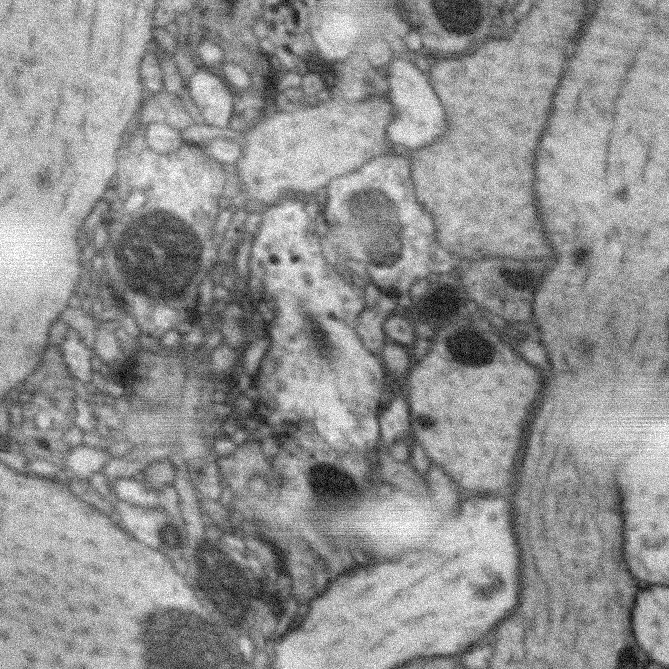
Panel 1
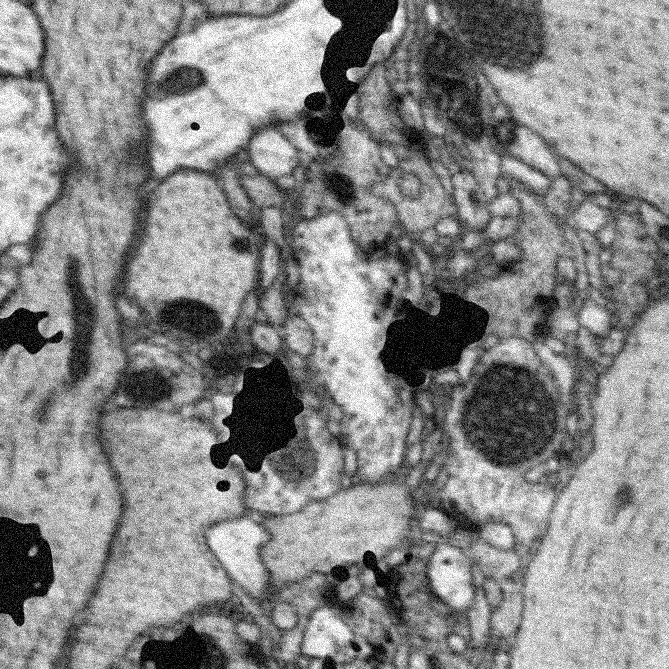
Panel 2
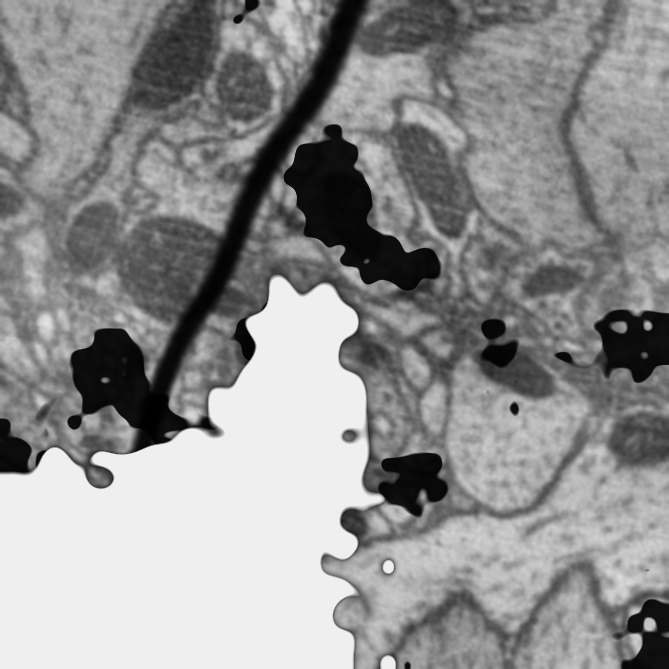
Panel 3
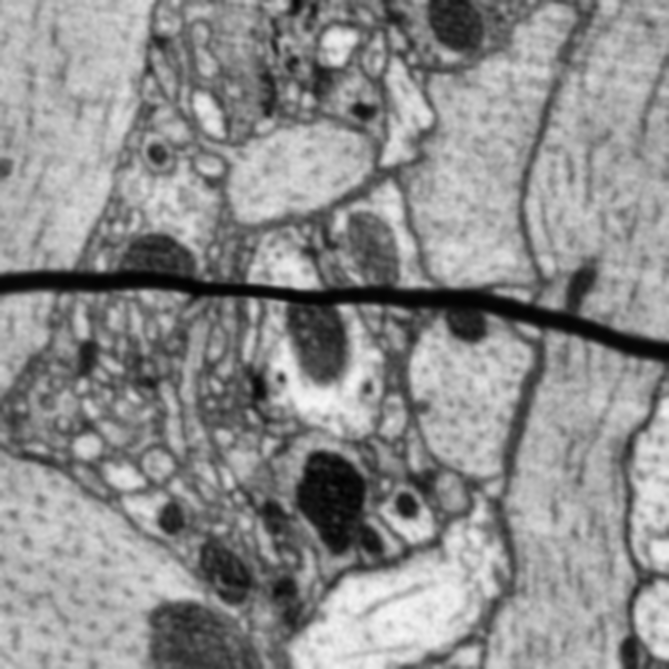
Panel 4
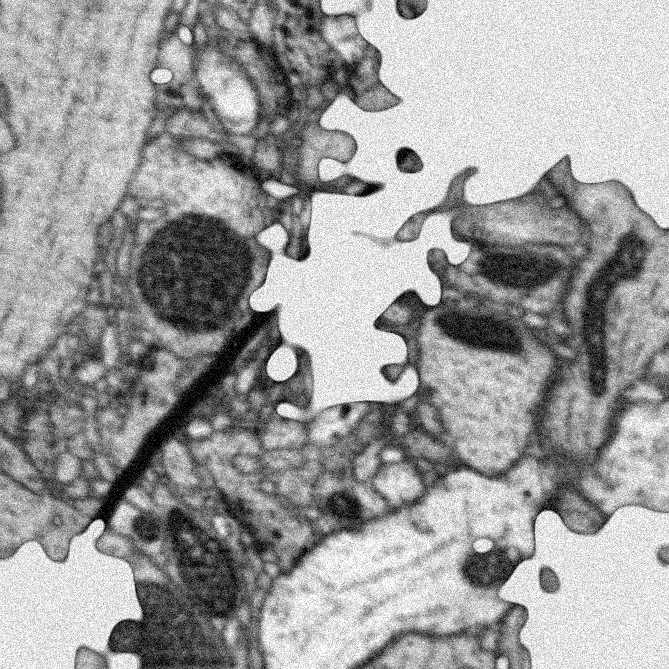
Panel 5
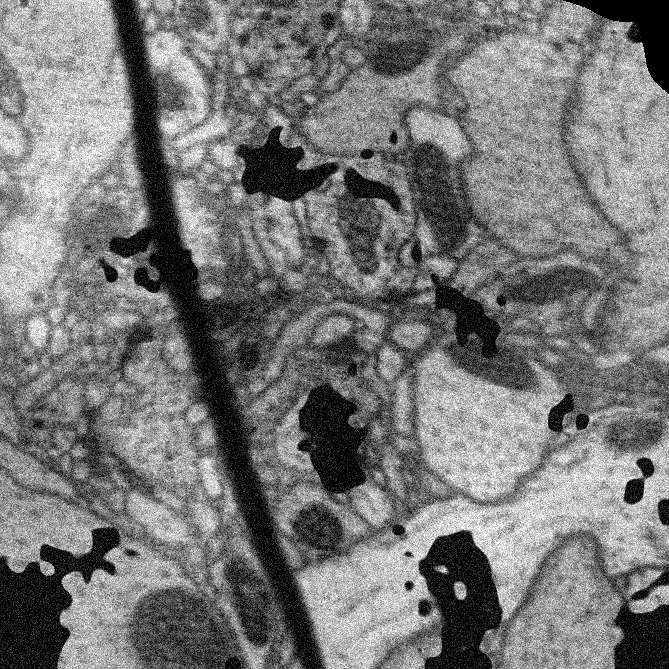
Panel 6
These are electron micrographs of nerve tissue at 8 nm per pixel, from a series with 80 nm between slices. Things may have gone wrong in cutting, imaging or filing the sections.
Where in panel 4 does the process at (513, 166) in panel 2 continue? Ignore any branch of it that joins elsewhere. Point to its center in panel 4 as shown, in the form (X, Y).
(119, 473)

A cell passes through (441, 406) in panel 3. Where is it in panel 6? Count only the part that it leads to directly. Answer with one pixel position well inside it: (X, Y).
(402, 393)

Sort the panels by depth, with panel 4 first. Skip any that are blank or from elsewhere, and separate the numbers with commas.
4, 1, 2, 5, 6, 3

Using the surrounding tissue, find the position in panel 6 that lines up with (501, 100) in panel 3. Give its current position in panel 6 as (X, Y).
(514, 111)

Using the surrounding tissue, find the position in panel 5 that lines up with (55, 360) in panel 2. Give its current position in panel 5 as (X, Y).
(626, 296)

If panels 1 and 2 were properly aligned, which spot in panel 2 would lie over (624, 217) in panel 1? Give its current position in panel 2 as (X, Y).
(42, 445)

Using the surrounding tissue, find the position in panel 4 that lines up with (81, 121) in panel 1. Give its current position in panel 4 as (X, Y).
(80, 135)

